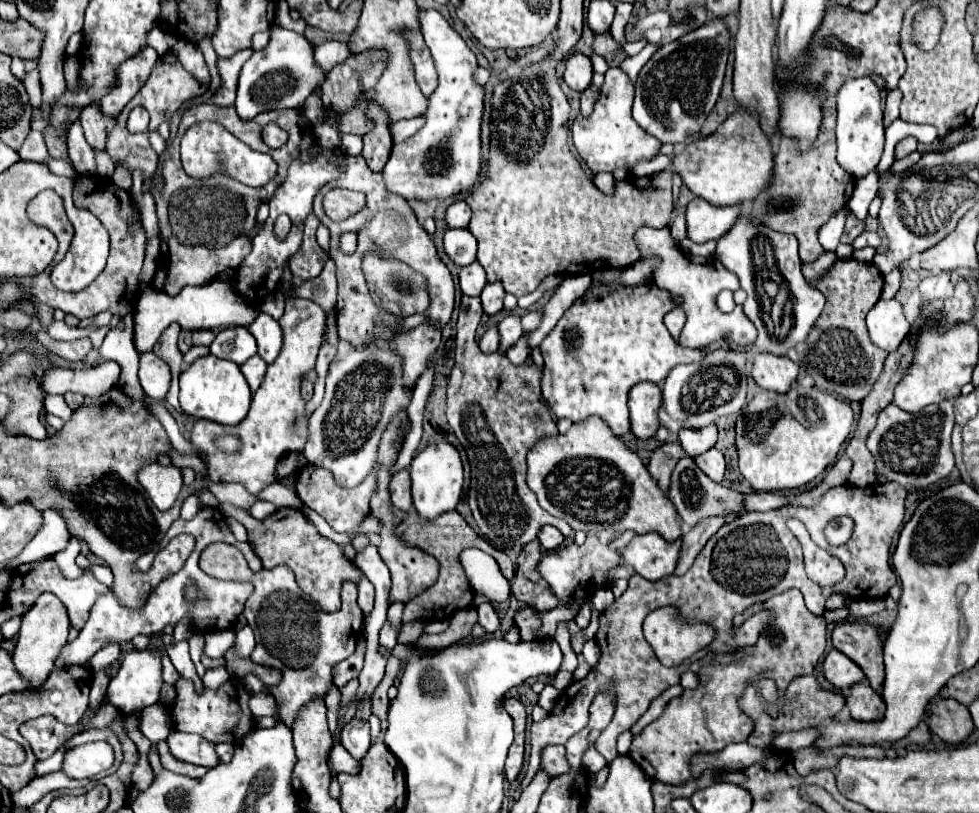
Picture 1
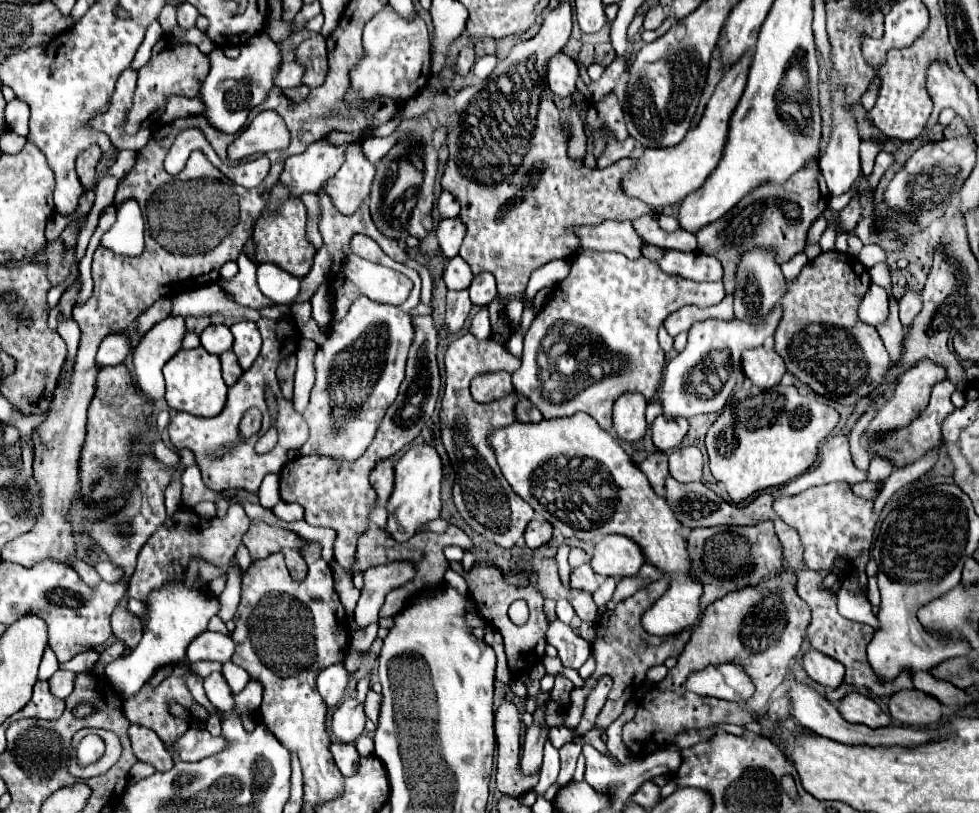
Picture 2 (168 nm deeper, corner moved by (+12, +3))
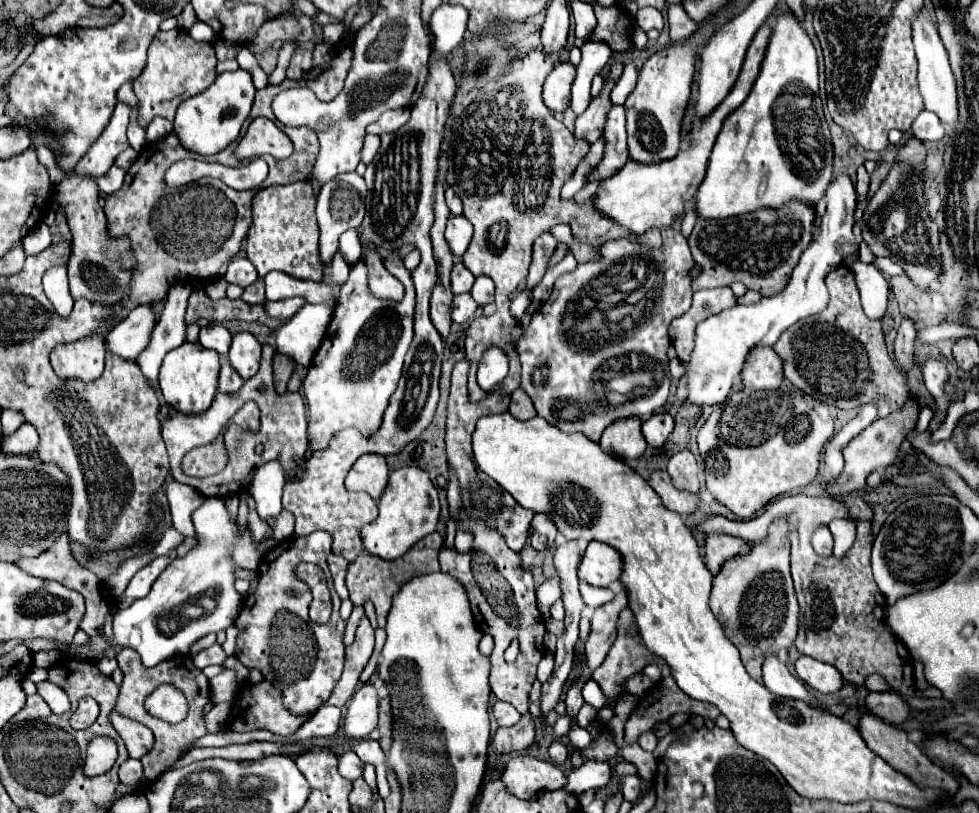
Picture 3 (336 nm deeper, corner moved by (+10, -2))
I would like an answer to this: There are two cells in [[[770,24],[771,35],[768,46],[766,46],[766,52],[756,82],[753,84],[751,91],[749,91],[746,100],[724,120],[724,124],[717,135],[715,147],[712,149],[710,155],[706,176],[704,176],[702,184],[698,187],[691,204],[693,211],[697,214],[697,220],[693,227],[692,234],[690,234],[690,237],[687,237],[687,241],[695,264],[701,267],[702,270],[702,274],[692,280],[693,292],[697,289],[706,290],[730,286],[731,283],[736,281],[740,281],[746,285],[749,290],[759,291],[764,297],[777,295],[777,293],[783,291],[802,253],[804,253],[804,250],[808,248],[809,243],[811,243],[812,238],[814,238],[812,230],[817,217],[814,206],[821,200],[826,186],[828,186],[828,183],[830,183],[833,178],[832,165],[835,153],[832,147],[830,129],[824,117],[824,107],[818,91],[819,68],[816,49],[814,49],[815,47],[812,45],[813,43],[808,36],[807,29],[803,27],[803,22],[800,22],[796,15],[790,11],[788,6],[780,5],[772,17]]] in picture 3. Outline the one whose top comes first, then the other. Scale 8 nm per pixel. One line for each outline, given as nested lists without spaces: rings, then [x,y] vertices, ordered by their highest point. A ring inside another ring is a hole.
[[[783,4],[780,5],[780,7],[777,8],[774,16],[772,17],[770,24],[771,35],[768,41],[768,46],[766,46],[766,52],[760,66],[760,72],[757,75],[756,82],[753,84],[751,91],[749,91],[746,100],[744,100],[740,104],[740,107],[737,107],[733,111],[733,113],[730,113],[730,115],[726,117],[726,120],[724,120],[724,124],[722,125],[722,128],[720,128],[720,132],[717,135],[715,147],[712,149],[712,153],[710,155],[706,176],[704,176],[702,184],[700,185],[700,187],[698,187],[696,195],[693,198],[691,207],[693,208],[693,211],[696,212],[697,218],[732,218],[743,213],[750,213],[758,209],[763,209],[763,207],[783,207],[785,203],[793,200],[799,200],[815,206],[823,197],[826,186],[828,186],[828,183],[830,183],[833,178],[832,165],[835,153],[832,147],[833,144],[830,137],[830,129],[827,120],[824,117],[824,107],[820,98],[820,93],[818,91],[819,68],[816,49],[814,49],[815,47],[814,45],[812,45],[813,43],[808,36],[807,29],[803,27],[803,22],[800,22],[796,15],[794,15],[794,13],[790,11],[790,8],[788,8],[788,6],[785,6]]]
[[[799,200],[788,201],[783,207],[758,209],[750,213],[725,218],[704,219],[697,218],[692,234],[687,237],[695,264],[701,267],[702,274],[692,280],[693,292],[697,289],[706,290],[730,286],[740,281],[750,290],[759,291],[764,297],[777,295],[788,284],[792,271],[800,260],[804,250],[808,248],[813,237],[813,228],[817,217],[813,205]]]

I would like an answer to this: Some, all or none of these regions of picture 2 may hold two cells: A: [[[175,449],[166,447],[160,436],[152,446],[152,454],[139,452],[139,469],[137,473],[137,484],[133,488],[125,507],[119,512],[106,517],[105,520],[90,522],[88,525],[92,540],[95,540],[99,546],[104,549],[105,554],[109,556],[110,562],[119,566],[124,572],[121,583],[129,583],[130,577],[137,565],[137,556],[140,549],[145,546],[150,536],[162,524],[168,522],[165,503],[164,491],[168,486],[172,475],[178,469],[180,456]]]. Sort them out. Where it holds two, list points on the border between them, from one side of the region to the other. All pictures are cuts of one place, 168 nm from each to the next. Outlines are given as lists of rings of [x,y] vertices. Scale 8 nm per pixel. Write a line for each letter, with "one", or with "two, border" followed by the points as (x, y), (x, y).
A: two, border (152, 454), (164, 464), (177, 467)

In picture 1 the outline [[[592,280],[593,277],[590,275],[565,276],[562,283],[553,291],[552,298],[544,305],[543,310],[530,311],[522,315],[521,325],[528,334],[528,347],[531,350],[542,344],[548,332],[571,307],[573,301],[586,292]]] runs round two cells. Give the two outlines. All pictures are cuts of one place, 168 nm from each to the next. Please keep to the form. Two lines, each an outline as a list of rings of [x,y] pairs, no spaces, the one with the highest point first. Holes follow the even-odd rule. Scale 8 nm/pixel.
[[[583,274],[564,277],[562,283],[553,291],[552,298],[543,307],[545,318],[540,327],[527,335],[528,347],[531,350],[542,344],[548,332],[558,323],[564,312],[571,307],[573,301],[586,292],[592,280],[592,276]]]
[[[538,310],[538,311],[530,311],[530,313],[526,313],[521,317],[521,325],[523,330],[530,334],[531,332],[537,330],[542,321],[545,318],[545,310]]]

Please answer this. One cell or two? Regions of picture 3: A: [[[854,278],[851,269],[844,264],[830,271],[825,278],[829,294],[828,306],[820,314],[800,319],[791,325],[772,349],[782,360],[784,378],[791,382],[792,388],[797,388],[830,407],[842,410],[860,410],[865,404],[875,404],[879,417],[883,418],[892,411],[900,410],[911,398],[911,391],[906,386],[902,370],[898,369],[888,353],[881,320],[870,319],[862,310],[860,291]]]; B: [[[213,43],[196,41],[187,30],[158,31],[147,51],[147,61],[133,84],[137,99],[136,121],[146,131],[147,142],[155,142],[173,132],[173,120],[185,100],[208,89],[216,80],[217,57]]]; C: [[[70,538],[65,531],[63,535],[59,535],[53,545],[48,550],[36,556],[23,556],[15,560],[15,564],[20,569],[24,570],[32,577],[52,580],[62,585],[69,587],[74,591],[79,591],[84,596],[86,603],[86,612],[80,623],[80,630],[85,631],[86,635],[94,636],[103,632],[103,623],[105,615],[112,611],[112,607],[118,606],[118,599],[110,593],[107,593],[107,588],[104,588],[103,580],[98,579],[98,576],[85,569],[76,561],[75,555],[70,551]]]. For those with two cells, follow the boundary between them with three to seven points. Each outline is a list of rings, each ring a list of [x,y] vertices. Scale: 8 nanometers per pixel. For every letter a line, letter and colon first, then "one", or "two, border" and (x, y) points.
A: one
B: two, border (172, 121), (158, 115), (145, 129)
C: one

